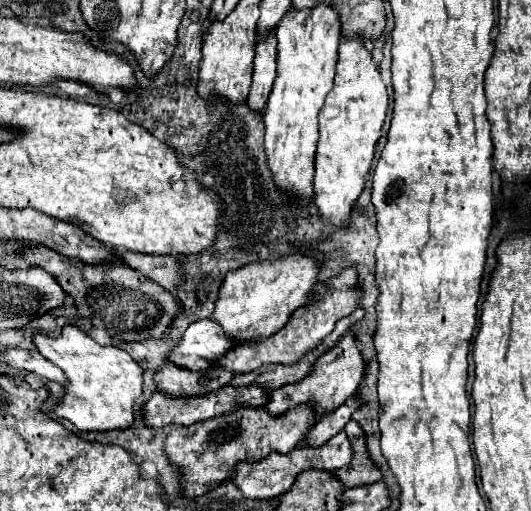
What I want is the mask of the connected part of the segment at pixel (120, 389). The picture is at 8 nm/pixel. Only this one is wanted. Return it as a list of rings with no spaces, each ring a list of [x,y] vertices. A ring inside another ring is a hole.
[[[66,324],[60,336],[34,334],[36,350],[62,368],[68,382],[64,396],[52,406],[56,416],[70,420],[78,430],[124,430],[132,424],[132,404],[142,392],[142,368],[116,346],[100,346],[76,326]]]

